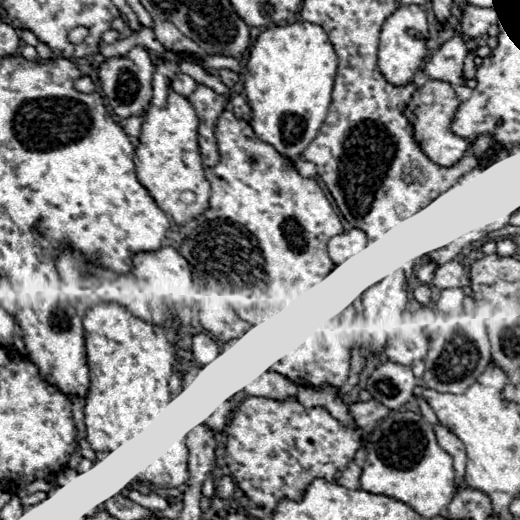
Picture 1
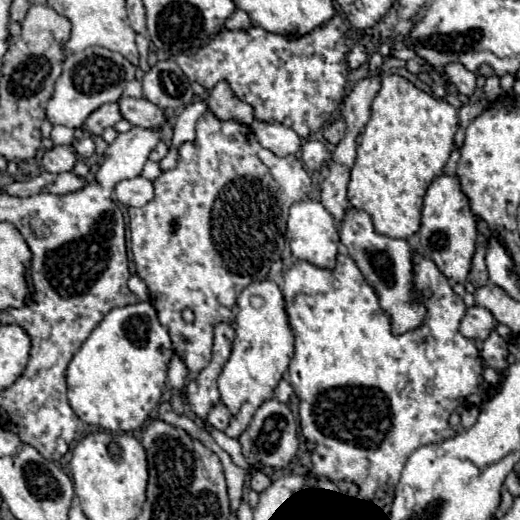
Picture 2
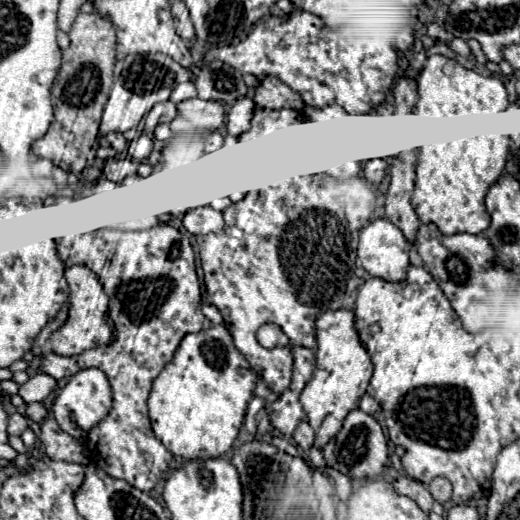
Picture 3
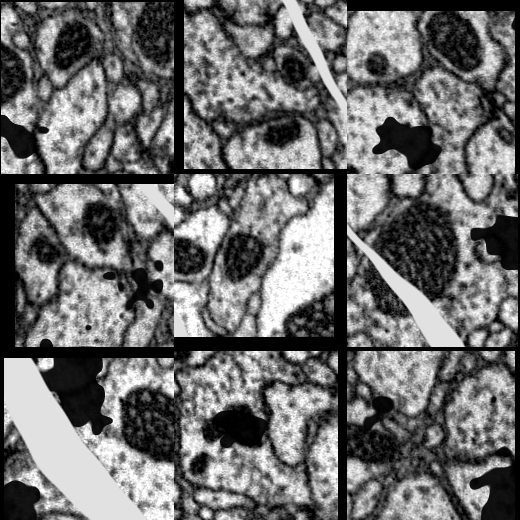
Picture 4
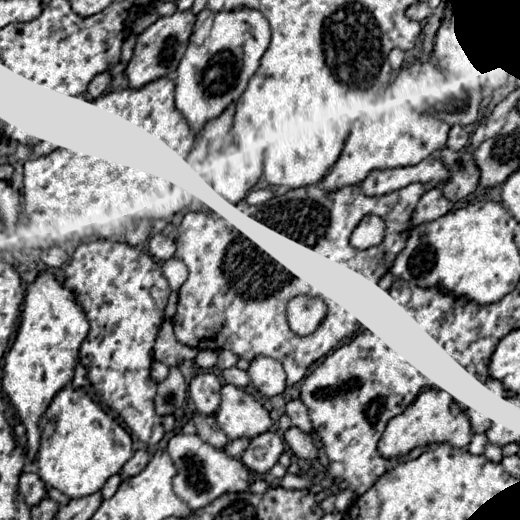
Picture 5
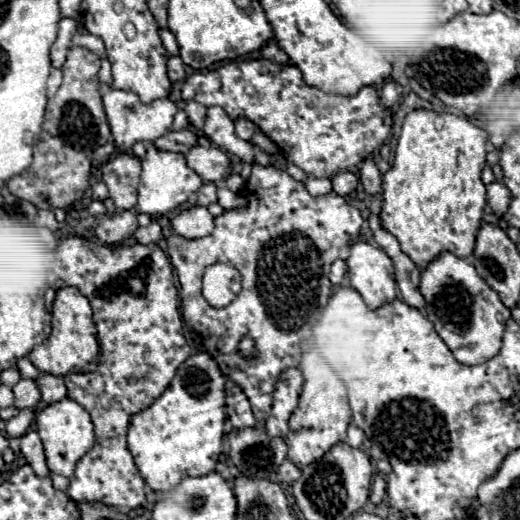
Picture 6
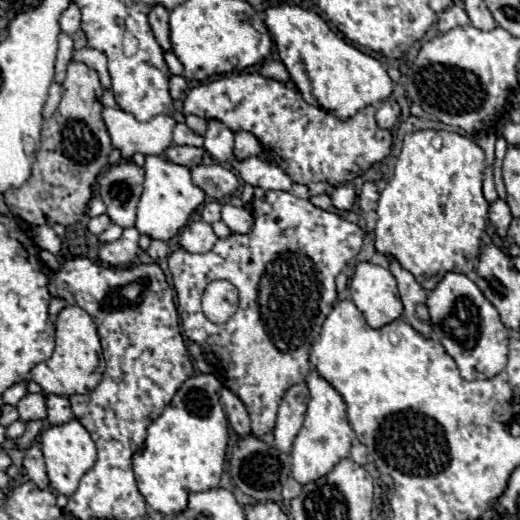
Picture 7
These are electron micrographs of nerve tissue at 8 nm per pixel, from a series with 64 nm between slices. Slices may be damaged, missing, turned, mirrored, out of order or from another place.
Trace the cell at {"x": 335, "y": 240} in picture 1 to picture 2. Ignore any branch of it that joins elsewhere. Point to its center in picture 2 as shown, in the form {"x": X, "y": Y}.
{"x": 139, "y": 191}

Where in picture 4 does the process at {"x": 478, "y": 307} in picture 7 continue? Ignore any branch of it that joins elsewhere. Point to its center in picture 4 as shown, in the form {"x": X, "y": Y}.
{"x": 86, "y": 209}

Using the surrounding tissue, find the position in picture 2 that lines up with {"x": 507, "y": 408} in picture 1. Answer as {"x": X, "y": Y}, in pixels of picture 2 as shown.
{"x": 64, "y": 14}

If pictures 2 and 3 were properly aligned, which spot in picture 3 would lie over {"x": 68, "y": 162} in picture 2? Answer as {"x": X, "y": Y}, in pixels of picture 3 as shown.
{"x": 123, "y": 165}

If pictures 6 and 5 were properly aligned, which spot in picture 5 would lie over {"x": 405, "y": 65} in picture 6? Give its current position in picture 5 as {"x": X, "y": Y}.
{"x": 24, "y": 254}

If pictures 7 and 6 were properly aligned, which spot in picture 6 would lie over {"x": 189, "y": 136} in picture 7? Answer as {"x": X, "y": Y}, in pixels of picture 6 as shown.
{"x": 191, "y": 120}

